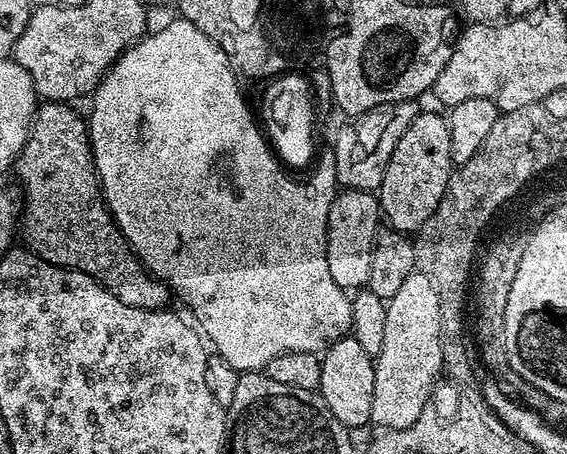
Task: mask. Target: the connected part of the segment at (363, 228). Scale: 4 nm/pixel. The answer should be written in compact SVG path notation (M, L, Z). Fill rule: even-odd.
M342 190L331 199L330 213L326 219L325 254L328 274L332 274L332 282L336 282L344 290L366 288L368 270L372 270L372 246L379 231L380 205L374 192Z

